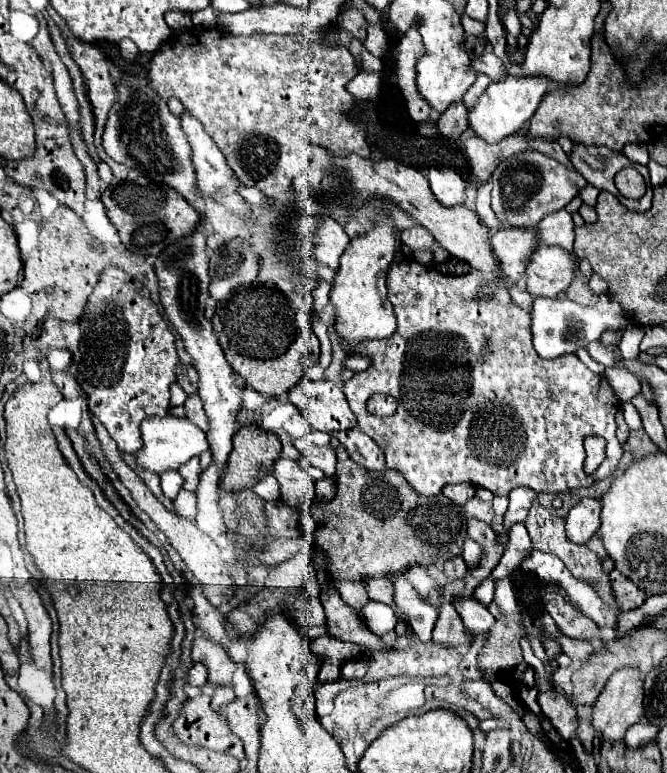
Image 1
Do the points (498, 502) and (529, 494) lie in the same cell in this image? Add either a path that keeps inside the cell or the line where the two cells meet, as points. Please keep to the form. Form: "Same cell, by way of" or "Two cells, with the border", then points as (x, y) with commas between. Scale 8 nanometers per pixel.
Two cells, with the border (503, 531), (503, 528), (501, 526), (502, 516), (505, 516), (505, 513), (508, 509), (508, 496)

